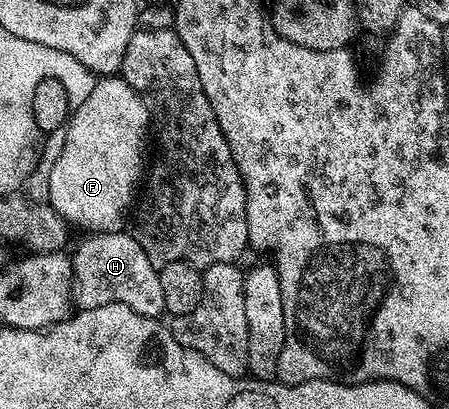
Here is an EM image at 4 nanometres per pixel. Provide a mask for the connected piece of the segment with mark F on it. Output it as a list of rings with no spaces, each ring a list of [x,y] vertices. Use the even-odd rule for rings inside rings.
[[[101,78],[98,79],[97,85],[93,89],[90,95],[88,95],[87,100],[83,102],[78,108],[72,109],[71,115],[67,121],[67,127],[64,129],[63,137],[65,136],[65,141],[61,144],[61,153],[57,156],[57,161],[49,168],[49,196],[47,196],[48,203],[52,204],[53,208],[68,220],[70,225],[76,226],[77,224],[81,228],[89,228],[90,233],[94,232],[111,232],[118,227],[117,224],[121,220],[121,215],[130,208],[134,203],[135,197],[139,192],[139,185],[143,180],[143,173],[147,168],[147,160],[145,164],[145,132],[150,131],[151,121],[149,119],[149,109],[145,107],[143,101],[141,101],[141,95],[136,92],[135,89],[131,87],[126,80],[120,78]]]

